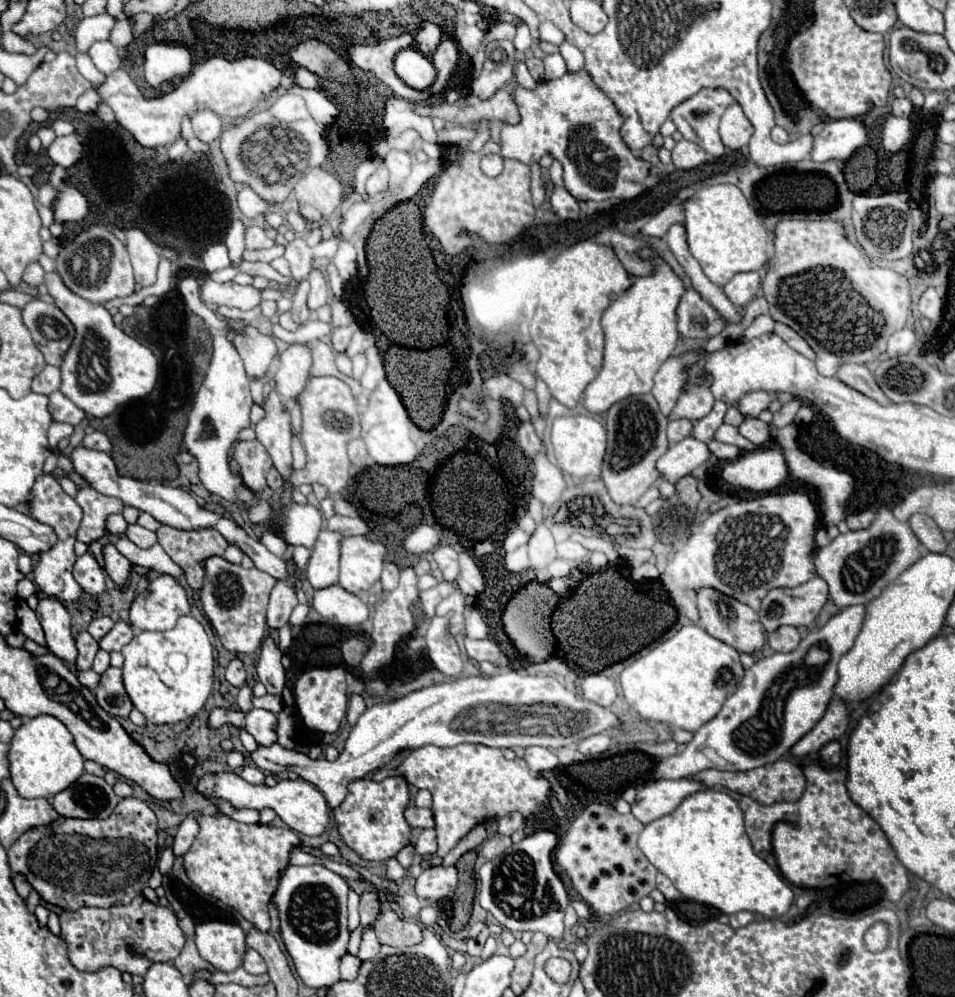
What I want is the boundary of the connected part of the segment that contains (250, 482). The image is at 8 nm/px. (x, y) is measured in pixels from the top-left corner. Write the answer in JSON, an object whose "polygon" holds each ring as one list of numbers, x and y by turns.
{"polygon":[[238,441,232,451,240,465,240,475,252,491,262,491,266,487,266,473,272,467,270,455,260,441]]}

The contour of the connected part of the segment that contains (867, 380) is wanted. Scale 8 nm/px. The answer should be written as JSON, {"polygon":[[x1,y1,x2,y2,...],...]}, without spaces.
{"polygon":[[846,363,846,365,842,365,842,367,838,369,836,377,838,377,842,383,850,385,852,389,858,389,862,395,878,401,880,405,888,405,888,403,890,403,888,397,882,393,882,389,876,385,876,381,874,381,874,377,872,377,872,373,868,371,866,365]]}

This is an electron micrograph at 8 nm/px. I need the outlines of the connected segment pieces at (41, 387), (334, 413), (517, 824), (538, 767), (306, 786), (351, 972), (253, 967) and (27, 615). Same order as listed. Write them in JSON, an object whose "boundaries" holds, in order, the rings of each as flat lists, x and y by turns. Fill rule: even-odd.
{"boundaries":[[[46,365,42,369,42,373,38,377,34,377,32,381,32,391,34,393,42,393,42,395,50,395,60,387,60,369]],[[310,377,306,389,298,397,302,405,302,435,300,441,306,449,306,467,296,471,292,477,294,487,302,483,320,483,328,491,340,493,350,479,350,459,346,445,350,439,360,435,358,403,350,393,350,387,336,377]],[[518,811,506,815,498,821,498,833,502,833,502,835,512,835,514,831,518,831,522,827,524,827,524,817]],[[526,747,524,749,524,761,528,763,530,771,534,771,534,773,550,771,550,769,558,767,556,755,546,747]],[[222,771,222,773,206,773,206,777,202,777,202,781,198,781,198,793,210,799,224,799,228,801,234,809,272,809,276,811,276,815,294,831,316,837,322,835,324,829,328,827,330,821,330,807,326,805,324,795,308,781,296,779,280,779,274,787,268,785,252,785,246,783,240,775,236,775,234,771]],[[348,951,340,957,340,975,346,981,354,981,358,975,358,967,360,967,360,959,356,955,350,955]],[[246,949,246,955,244,955,244,963,242,963,242,967,248,971,248,973,266,973,266,963,262,961,262,957,260,957,260,953,258,951,254,951,254,949]],[[21,600,18,602,16,608,17,618,17,630,22,631,28,639,40,643,40,645,46,645,44,641,44,633,42,633,42,627,36,619,36,613,26,605,26,601]]]}

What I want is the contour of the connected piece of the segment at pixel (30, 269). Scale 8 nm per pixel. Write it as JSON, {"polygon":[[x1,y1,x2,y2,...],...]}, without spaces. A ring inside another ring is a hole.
{"polygon":[[30,263,24,271,24,283,28,287,38,287,40,283,44,283,44,271,40,267,40,263]]}

